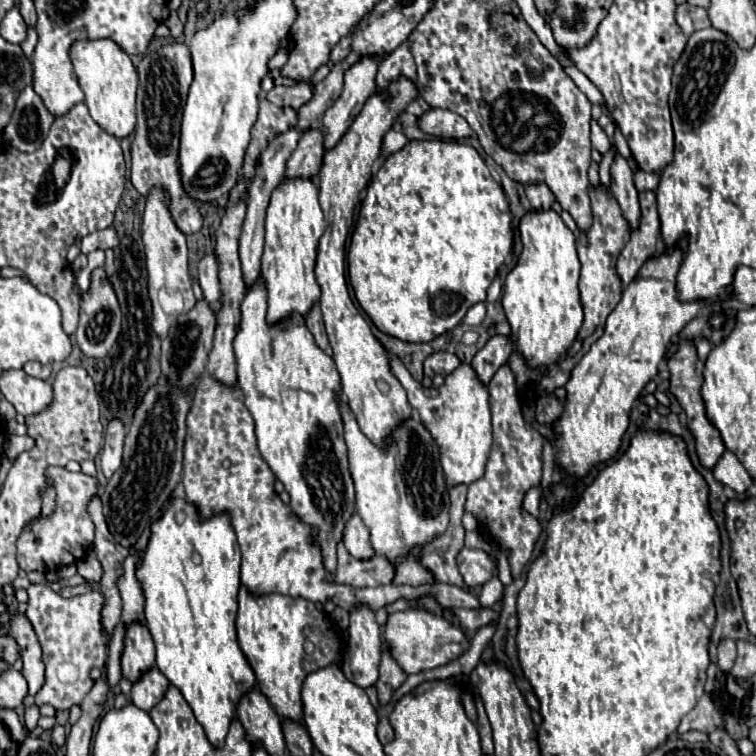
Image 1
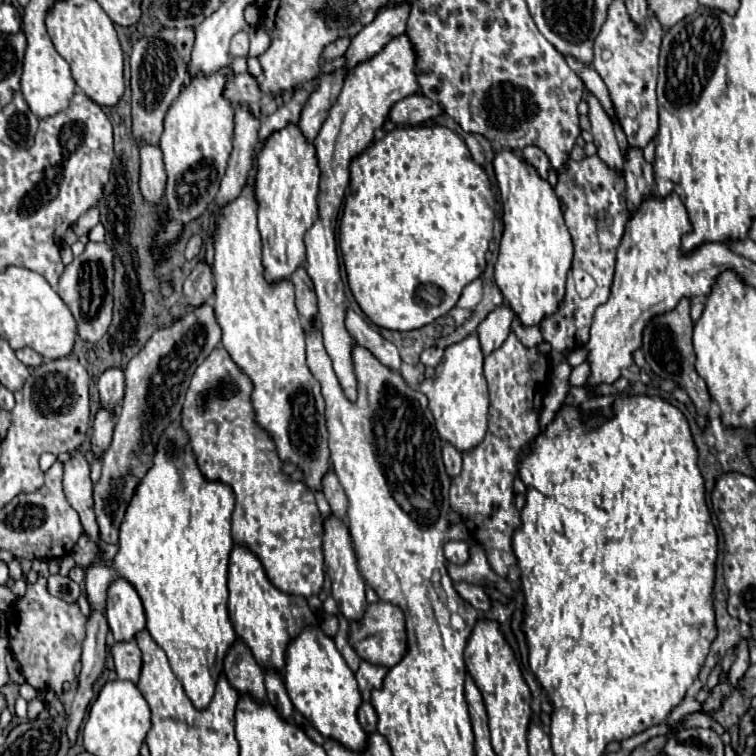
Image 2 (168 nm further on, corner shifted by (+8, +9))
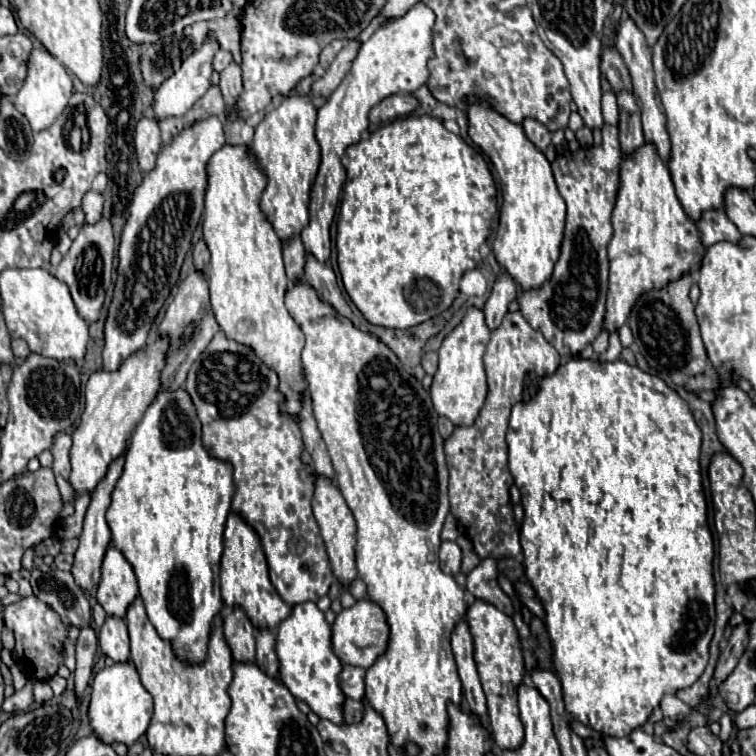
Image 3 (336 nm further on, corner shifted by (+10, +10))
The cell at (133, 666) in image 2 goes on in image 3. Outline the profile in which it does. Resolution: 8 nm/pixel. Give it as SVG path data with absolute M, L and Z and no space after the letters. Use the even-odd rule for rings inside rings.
M107 615L97 637L101 651L115 663L123 663L129 659L129 635L127 635L127 625L121 617Z

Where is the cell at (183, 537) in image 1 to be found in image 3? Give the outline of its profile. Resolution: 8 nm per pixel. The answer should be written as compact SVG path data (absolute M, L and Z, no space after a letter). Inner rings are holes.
M181 387L175 391L167 391L161 389L155 397L155 401L147 407L143 419L139 421L131 443L127 447L125 453L125 463L123 463L123 473L111 493L111 505L107 509L107 523L109 529L113 533L113 543L119 551L123 551L123 555L127 557L127 561L133 565L135 575L137 575L137 583L139 583L139 595L145 603L147 615L151 619L151 623L155 625L157 633L163 639L171 639L173 641L173 649L179 655L179 659L189 661L189 663L201 663L205 659L207 653L207 641L211 635L211 621L213 617L223 609L223 599L221 599L221 589L219 589L219 561L221 561L221 553L223 553L223 529L225 529L225 521L227 515L231 511L231 499L235 493L235 485L233 485L233 467L227 461L221 461L217 457L211 457L207 453L207 449L201 443L201 421L197 419L197 409L189 397L189 393Z

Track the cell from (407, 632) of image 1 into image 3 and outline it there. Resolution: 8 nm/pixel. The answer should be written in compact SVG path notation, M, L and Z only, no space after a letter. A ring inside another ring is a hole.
M361 599L357 601L353 607L343 609L333 623L333 651L339 657L341 663L347 665L355 665L355 667L371 667L377 659L379 653L385 651L387 647L387 639L389 639L389 627L387 627L387 619L385 613L381 611L381 607L369 599Z

